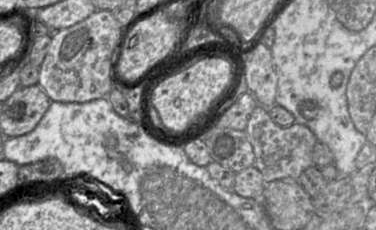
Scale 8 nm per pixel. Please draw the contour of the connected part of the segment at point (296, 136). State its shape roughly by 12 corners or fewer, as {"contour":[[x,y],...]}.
{"contour":[[258,105],[245,132],[266,184],[298,180],[318,140]]}

